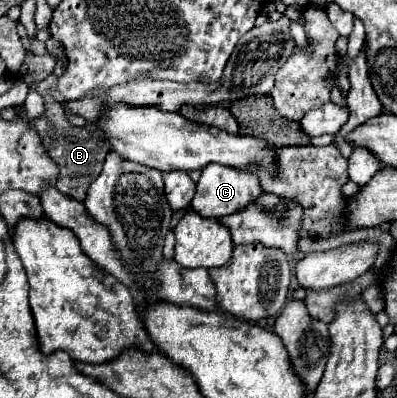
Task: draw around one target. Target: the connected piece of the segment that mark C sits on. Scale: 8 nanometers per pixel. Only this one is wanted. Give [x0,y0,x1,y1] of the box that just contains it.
[191,163,263,219]

